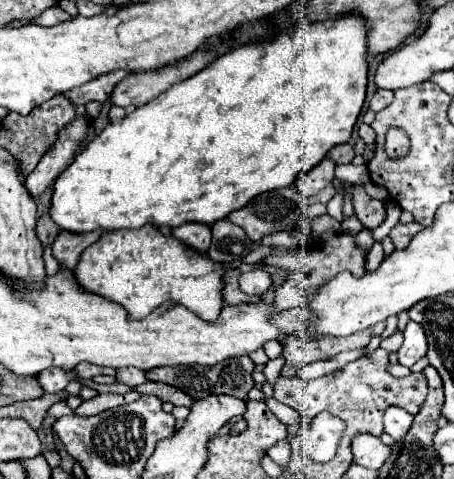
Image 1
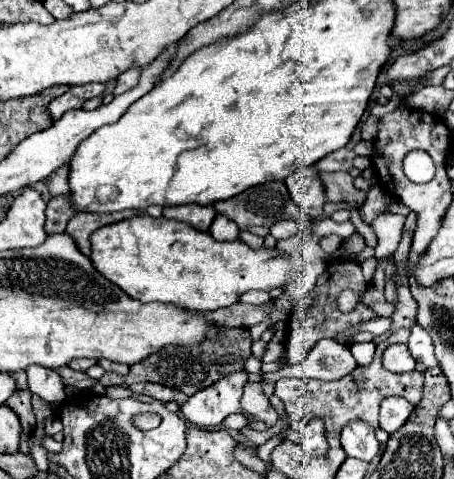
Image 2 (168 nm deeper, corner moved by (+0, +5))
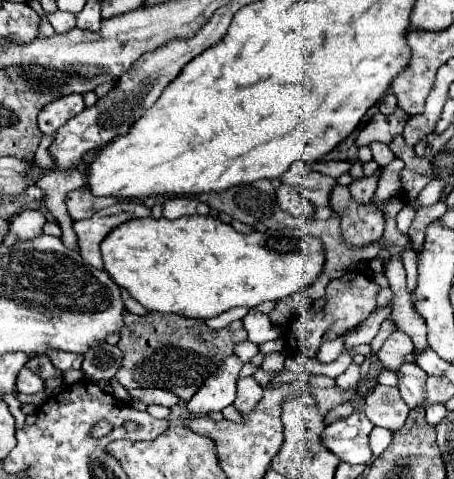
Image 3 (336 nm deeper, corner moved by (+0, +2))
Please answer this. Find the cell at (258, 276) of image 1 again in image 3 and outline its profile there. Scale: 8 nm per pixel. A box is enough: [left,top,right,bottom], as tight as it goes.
[243,308,281,344]

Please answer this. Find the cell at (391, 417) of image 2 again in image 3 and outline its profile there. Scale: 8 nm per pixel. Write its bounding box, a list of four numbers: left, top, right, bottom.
[365,386,409,432]

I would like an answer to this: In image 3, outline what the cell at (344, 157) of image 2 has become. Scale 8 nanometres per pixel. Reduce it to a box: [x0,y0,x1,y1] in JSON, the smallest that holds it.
[313,160,351,178]

